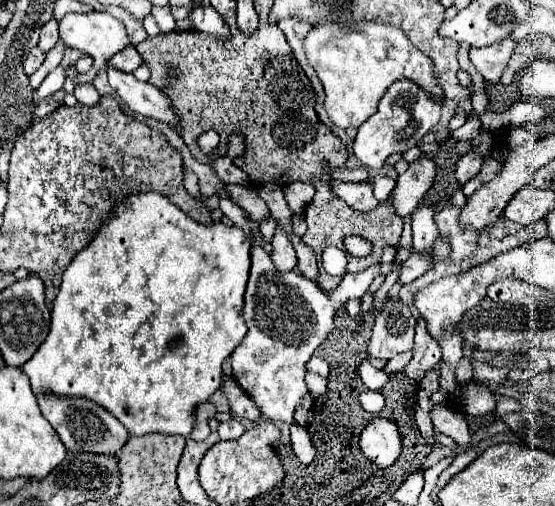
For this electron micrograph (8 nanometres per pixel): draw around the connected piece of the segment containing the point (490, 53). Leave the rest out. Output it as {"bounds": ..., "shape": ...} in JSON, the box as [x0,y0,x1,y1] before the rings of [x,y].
{"bounds":[470,36,518,83],"shape":[[[506,36],[504,40],[496,42],[488,48],[470,50],[470,60],[472,60],[474,68],[484,76],[486,82],[497,83],[504,68],[508,66],[516,46],[518,46],[518,42],[512,36]]]}

